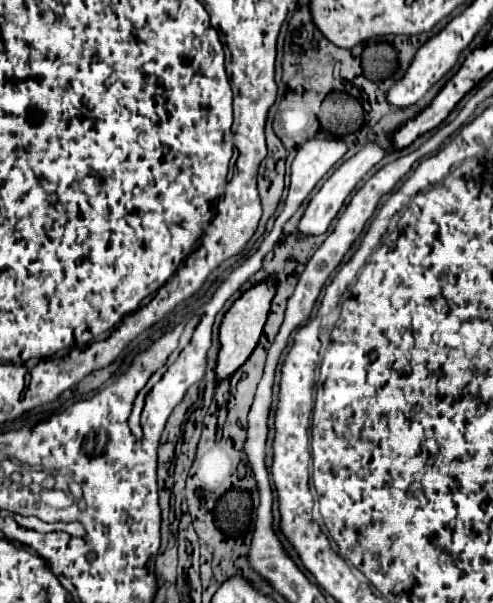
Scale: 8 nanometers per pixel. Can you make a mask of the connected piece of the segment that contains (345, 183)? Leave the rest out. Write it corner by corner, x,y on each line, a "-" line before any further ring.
368,143
362,151
358,151
354,157
350,157
348,161
344,161
332,175
330,179
326,179
326,183
320,187
320,191
310,199
300,223
298,223
298,237
312,237
312,235
322,235
326,233
326,229
330,227
332,219
338,215
340,207
344,205
344,199
354,191
354,187
360,183
360,179
386,155
384,149
380,149
374,143

